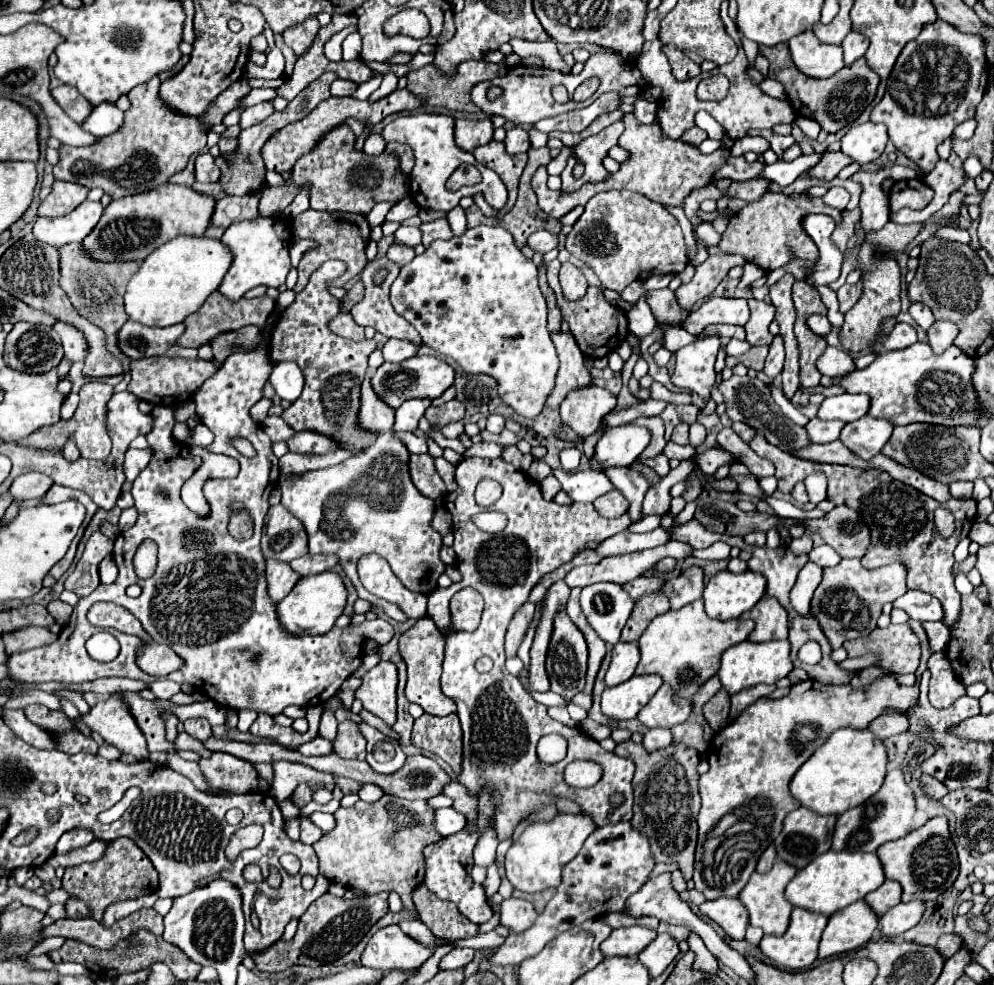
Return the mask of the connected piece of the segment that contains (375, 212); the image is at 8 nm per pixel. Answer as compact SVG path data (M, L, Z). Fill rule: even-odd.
M378 203L368 215L366 215L366 219L368 219L368 223L372 225L372 227L376 227L376 225L382 225L384 223L384 217L386 217L386 213L390 211L390 203Z

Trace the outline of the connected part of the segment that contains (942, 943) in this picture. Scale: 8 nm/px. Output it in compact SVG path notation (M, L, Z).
M950 933L950 935L942 935L942 937L940 937L940 941L936 943L936 949L942 951L944 957L948 959L948 957L952 957L952 955L960 949L962 943L964 943L962 935L958 935L958 933Z

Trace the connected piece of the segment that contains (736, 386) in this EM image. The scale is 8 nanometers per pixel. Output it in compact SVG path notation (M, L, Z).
M732 375L730 379L724 379L720 381L718 385L720 393L724 395L724 405L726 405L726 415L732 419L732 421L744 421L748 425L752 425L758 433L762 433L766 437L768 443L780 447L780 449L800 449L800 447L806 447L808 445L808 435L804 431L804 427L792 423L788 417L782 415L780 407L774 403L772 399L772 393L770 393L770 387L760 381L758 377L738 377L738 375Z

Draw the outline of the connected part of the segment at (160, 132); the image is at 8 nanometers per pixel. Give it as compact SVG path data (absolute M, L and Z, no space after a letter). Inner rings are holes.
M152 77L152 81L146 81L128 93L130 109L124 113L124 125L116 133L100 137L94 145L88 147L60 145L60 161L54 165L54 177L80 183L88 189L98 187L112 199L152 191L160 185L166 185L174 173L186 167L188 157L200 153L206 147L208 127L222 123L222 117L238 105L238 101L251 87L246 77L234 81L224 93L220 93L220 97L216 97L216 101L212 101L212 105L204 111L204 117L172 113L172 109L160 101L158 89L160 77Z

